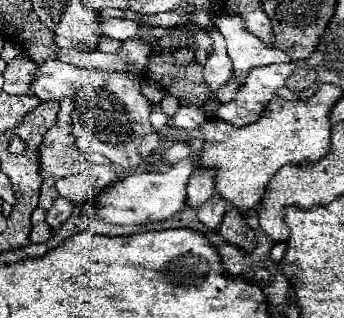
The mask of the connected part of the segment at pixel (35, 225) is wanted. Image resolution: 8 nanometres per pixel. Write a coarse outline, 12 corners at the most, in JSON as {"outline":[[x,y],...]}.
{"outline":[[40,206],[32,214],[30,242],[40,244],[50,238],[44,222],[46,210]]}

